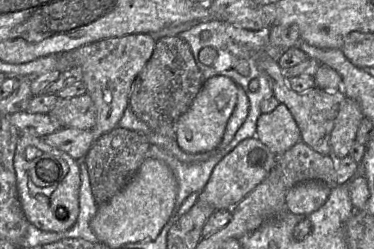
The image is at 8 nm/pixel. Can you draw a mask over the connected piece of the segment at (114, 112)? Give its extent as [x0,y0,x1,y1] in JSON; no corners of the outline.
[58,33,155,141]

